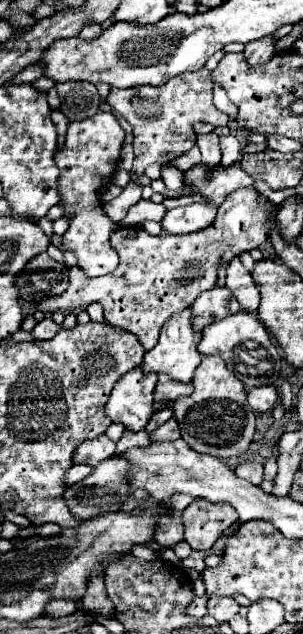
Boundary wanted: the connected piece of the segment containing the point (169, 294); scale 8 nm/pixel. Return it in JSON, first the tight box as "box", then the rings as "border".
{"box":[37,186,279,350],"border":[[[249,186],[229,194],[219,206],[217,220],[201,232],[167,234],[161,230],[159,236],[151,236],[143,228],[121,226],[111,236],[113,248],[123,248],[117,270],[107,276],[89,278],[78,266],[69,267],[67,292],[43,300],[37,310],[73,312],[91,302],[99,302],[105,310],[105,320],[111,326],[123,328],[137,336],[145,334],[141,344],[145,350],[151,350],[157,344],[157,336],[165,320],[191,306],[201,292],[215,286],[219,264],[225,264],[233,256],[265,244],[277,208],[279,206],[271,204],[269,200],[261,200],[257,188]]]}

